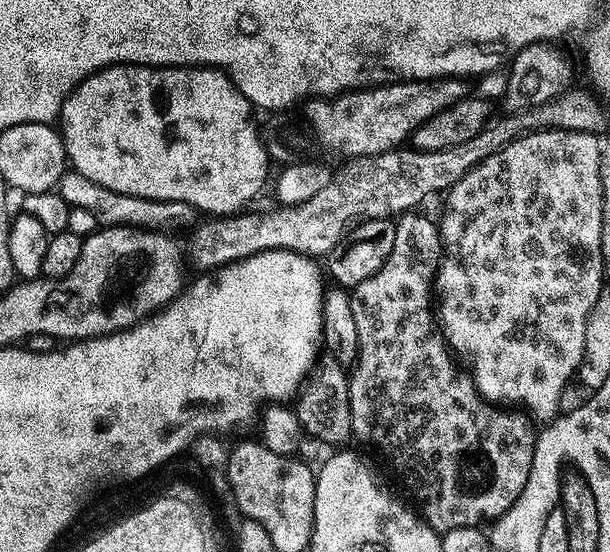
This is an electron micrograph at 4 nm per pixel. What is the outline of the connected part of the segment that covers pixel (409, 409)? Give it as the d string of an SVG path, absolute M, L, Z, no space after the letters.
M416 210L407 211L395 222L395 249L391 249L391 257L383 263L383 269L359 286L348 292L351 303L352 316L355 317L355 326L358 329L358 351L355 362L351 367L351 378L349 380L349 400L351 401L351 425L353 435L361 438L365 443L374 443L382 447L387 454L393 458L393 463L401 471L406 471L409 476L405 483L409 491L421 502L420 514L426 523L438 533L444 533L451 529L463 529L464 527L481 527L484 519L495 521L523 493L523 485L527 485L527 473L531 473L531 457L533 456L533 445L535 442L535 427L524 414L502 409L500 406L488 403L477 393L477 386L468 377L457 379L457 367L454 356L445 345L445 338L441 336L437 326L434 308L431 306L431 284L437 275L437 267L441 263L441 232L438 224L433 223L425 215L417 215Z

